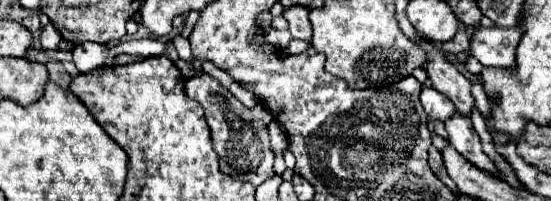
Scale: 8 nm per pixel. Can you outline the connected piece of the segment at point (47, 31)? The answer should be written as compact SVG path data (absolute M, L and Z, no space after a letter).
M46 25L44 27L44 31L42 31L42 37L40 37L40 43L42 43L42 49L44 51L54 51L54 49L58 49L58 43L62 41L62 37L60 37L60 33L56 31L56 27L54 25Z

